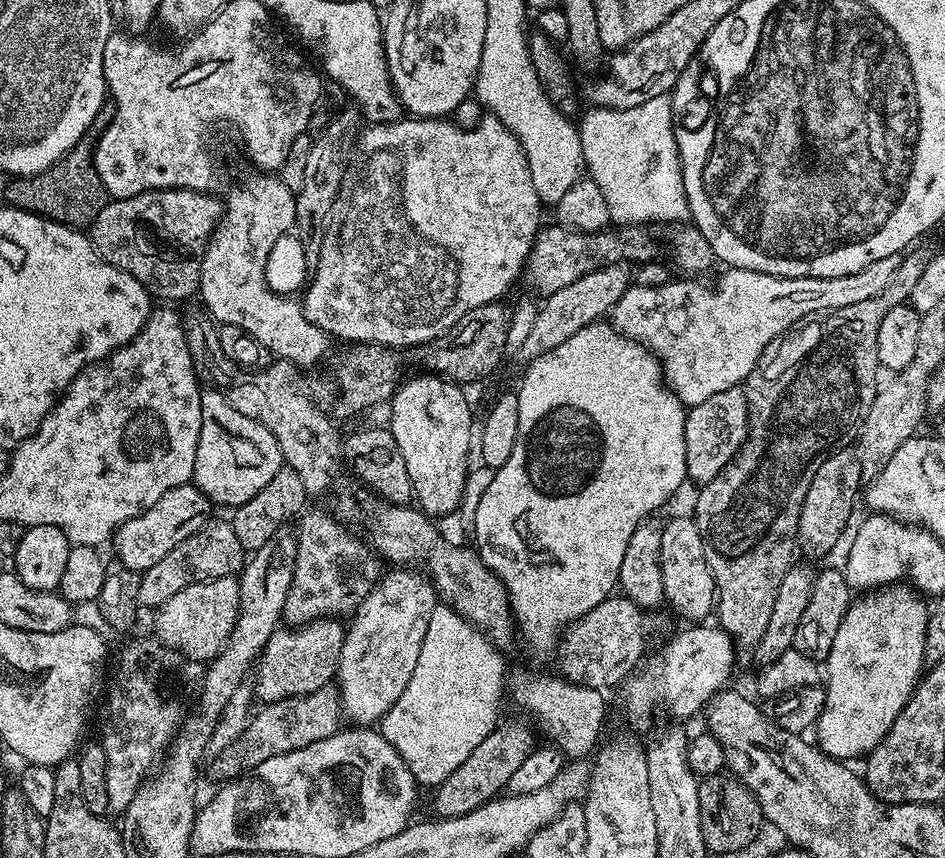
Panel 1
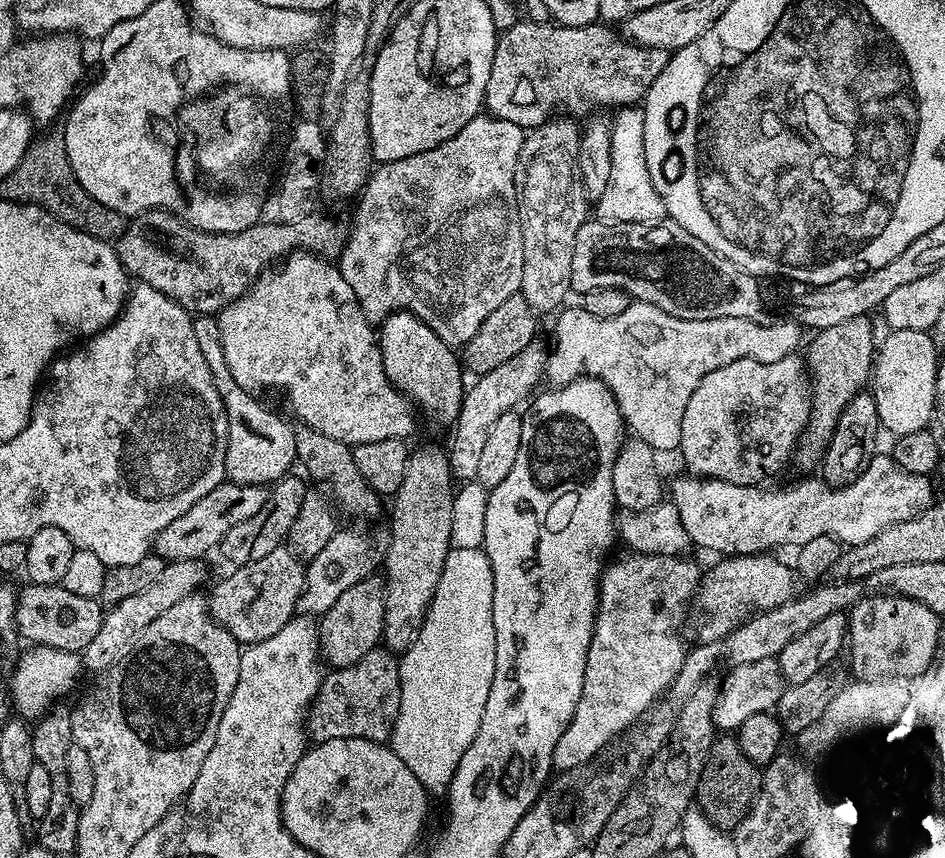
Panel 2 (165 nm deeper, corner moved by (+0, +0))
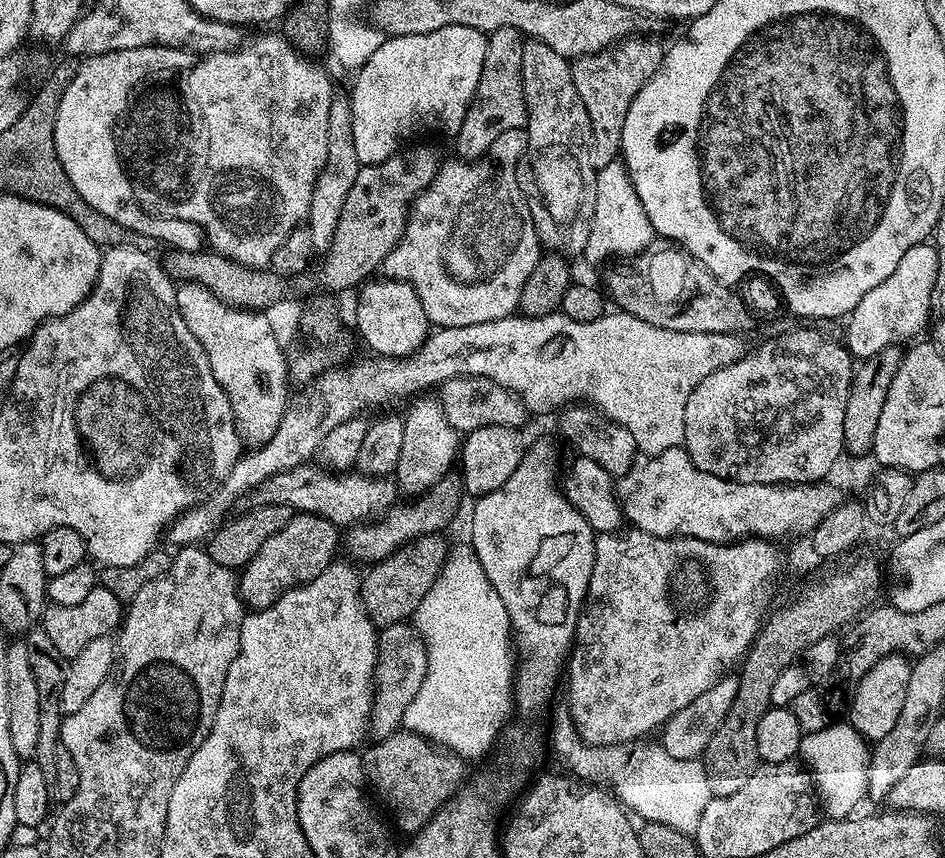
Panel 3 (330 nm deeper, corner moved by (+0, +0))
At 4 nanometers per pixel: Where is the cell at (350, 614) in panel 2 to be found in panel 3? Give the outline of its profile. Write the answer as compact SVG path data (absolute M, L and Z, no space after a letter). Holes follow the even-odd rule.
M440 534L420 536L367 569L368 574L366 572L362 578L362 599L373 624L385 629L392 624L411 621L415 617L422 598L426 598L430 586L434 586L448 557L450 544L443 538Z

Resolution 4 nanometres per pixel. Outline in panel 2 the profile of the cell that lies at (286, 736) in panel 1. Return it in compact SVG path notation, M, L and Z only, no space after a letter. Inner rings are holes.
M377 646L374 650L370 650L370 654L358 658L358 662L345 668L331 669L321 679L320 689L316 691L316 697L312 699L306 717L306 732L311 739L313 736L313 741L316 742L333 740L334 738L366 738L367 740L384 742L391 737L392 727L398 718L399 705L400 665L397 657L391 651Z

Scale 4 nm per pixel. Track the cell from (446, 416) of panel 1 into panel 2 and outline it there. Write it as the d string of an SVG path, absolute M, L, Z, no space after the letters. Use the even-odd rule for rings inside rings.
M391 312L379 325L378 343L386 378L390 378L394 387L408 397L422 416L424 411L426 419L447 426L455 424L466 389L465 373L457 349L442 342L426 322L409 312Z

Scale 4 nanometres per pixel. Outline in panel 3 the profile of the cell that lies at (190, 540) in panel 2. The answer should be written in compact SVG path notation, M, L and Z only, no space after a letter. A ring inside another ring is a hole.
M316 462L299 464L288 472L274 474L255 489L255 499L261 504L289 504L297 513L310 512L337 526L355 526L378 521L397 503L398 485L395 479L365 476L359 470L333 472Z

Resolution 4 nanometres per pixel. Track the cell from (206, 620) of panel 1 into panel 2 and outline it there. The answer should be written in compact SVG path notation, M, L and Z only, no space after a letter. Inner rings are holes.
M281 546L270 550L266 558L258 558L258 562L242 564L231 569L229 576L224 576L212 588L212 593L207 593L208 612L222 627L227 628L241 645L257 644L266 638L274 638L286 622L293 619L296 612L296 603L304 590L305 561L292 551L291 547Z

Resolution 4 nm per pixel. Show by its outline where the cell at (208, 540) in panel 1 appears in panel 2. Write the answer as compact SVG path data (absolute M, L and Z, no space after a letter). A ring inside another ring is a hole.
M203 559L174 560L165 563L158 578L154 578L154 582L150 582L150 586L146 586L146 590L111 605L104 612L104 621L98 626L98 634L94 634L90 646L84 648L82 653L83 667L87 671L89 668L92 672L103 674L128 657L134 650L138 638L142 638L146 626L150 626L150 622L154 622L154 618L166 614L166 610L170 610L170 606L182 602L182 598L193 595L199 589L196 587L208 576L207 570L204 569L204 563Z

